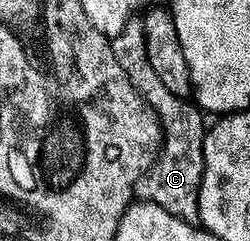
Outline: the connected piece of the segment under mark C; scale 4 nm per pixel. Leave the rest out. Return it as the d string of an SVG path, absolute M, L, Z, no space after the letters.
M131 18L124 25L122 32L111 38L111 43L114 57L118 59L135 89L158 115L164 133L163 147L155 164L135 184L135 198L154 202L183 221L197 222L199 220L197 193L200 190L201 176L204 174L205 116L193 102L167 90L162 79L155 74L146 53L143 20Z

